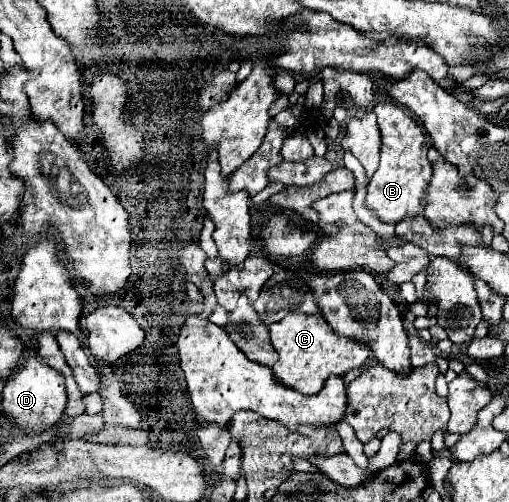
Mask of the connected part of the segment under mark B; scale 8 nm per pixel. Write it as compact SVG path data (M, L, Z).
M390 101L378 103L374 107L378 117L378 127L382 135L380 165L366 187L366 207L384 223L400 223L406 217L424 217L424 193L432 177L432 163L426 157L428 139L422 127L408 115L408 111Z

